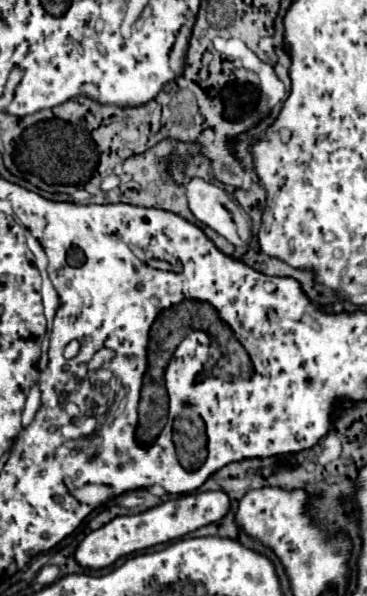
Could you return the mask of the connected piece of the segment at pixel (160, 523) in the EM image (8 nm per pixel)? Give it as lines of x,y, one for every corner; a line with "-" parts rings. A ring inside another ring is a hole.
196,492
196,494
178,496
178,498
168,500
152,510
142,512
142,514
114,518
112,522
104,524
102,528
90,532
76,548
74,560
80,566
92,568
92,570
112,566
122,556
128,556
138,550
146,550
150,546
156,546
156,544
162,544
168,540
182,538
188,532
194,532
206,524
212,524
212,522
220,520
228,512
228,508
230,508
230,500
224,492

